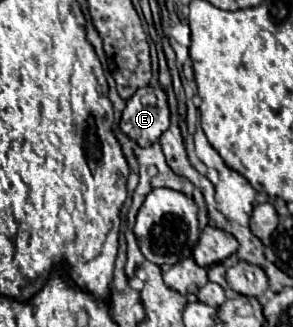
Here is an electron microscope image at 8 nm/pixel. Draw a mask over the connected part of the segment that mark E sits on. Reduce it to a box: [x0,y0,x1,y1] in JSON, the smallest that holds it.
[120,86,170,148]

